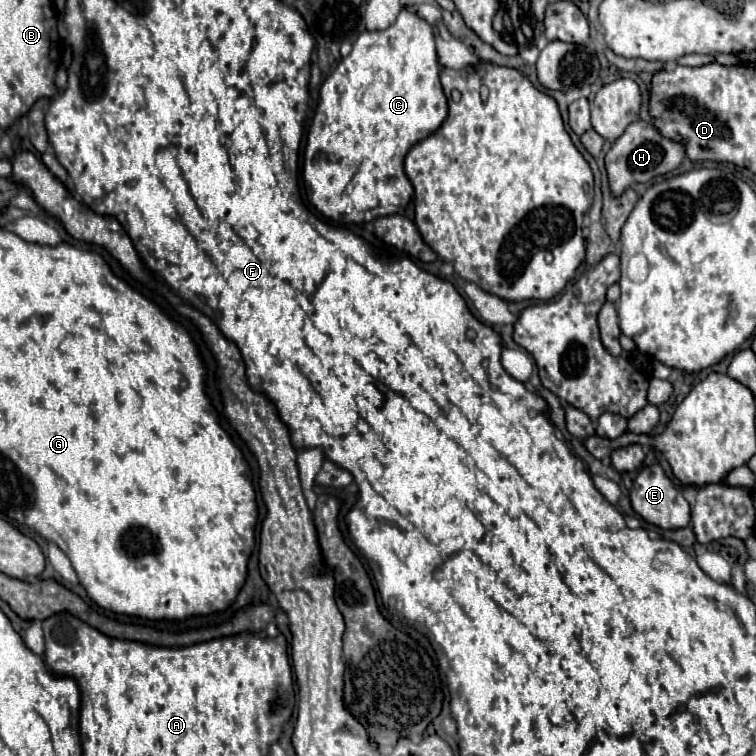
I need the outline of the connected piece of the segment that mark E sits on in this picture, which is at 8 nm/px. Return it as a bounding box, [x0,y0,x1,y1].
[629,463,691,531]

